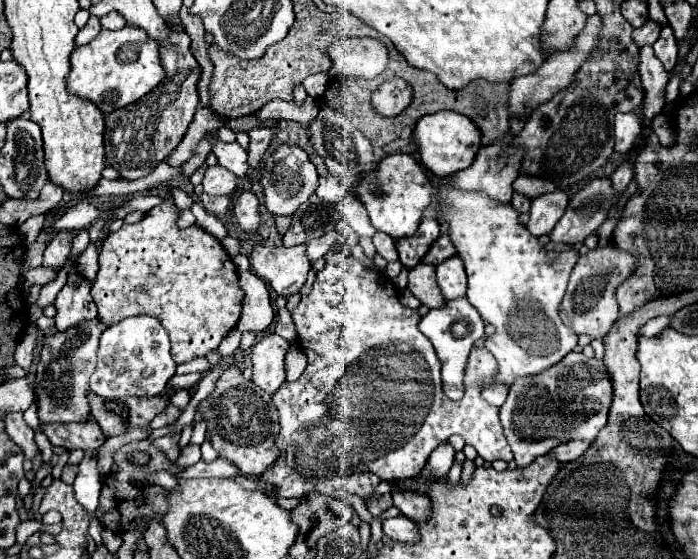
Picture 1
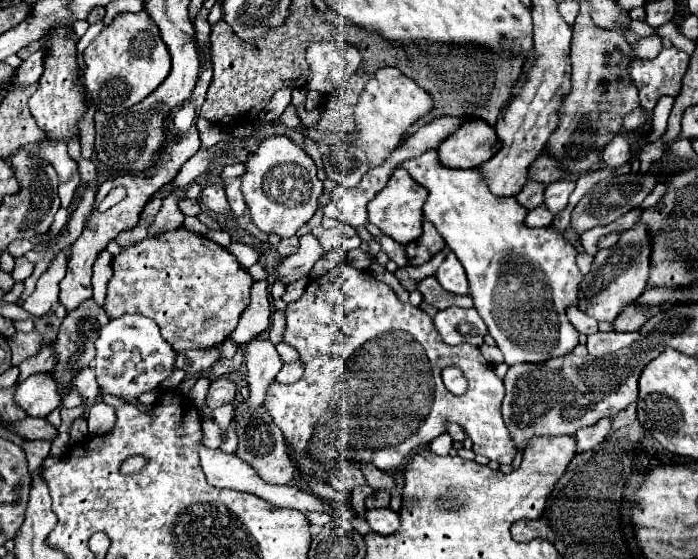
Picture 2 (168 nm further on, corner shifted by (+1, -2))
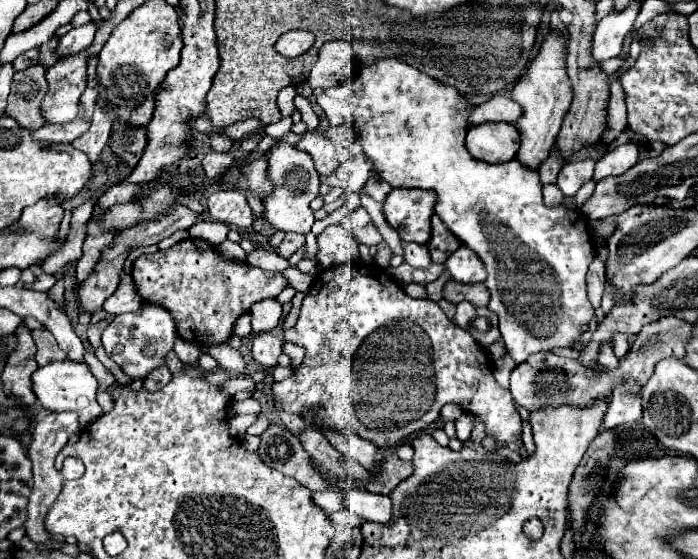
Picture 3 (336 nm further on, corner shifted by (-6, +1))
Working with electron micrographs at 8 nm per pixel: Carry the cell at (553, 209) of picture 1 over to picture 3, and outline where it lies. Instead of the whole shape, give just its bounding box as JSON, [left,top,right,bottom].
[558,160,594,196]

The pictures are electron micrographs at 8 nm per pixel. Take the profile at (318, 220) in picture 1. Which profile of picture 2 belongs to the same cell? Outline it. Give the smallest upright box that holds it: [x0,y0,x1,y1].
[277,237,299,257]

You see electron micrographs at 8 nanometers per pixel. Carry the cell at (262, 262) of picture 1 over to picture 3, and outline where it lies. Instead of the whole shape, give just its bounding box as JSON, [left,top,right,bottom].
[316,226,358,268]

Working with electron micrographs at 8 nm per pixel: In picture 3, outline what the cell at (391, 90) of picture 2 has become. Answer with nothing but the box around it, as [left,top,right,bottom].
[352,60,596,364]

